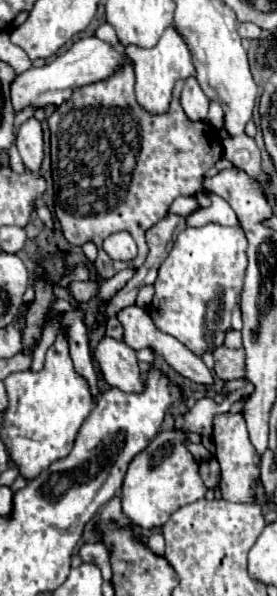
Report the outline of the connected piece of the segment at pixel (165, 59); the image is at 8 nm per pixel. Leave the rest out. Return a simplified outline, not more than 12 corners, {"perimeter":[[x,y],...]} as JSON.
{"perimeter":[[166,28],[154,48],[128,46],[136,102],[168,112],[176,80],[194,74],[188,46]]}

